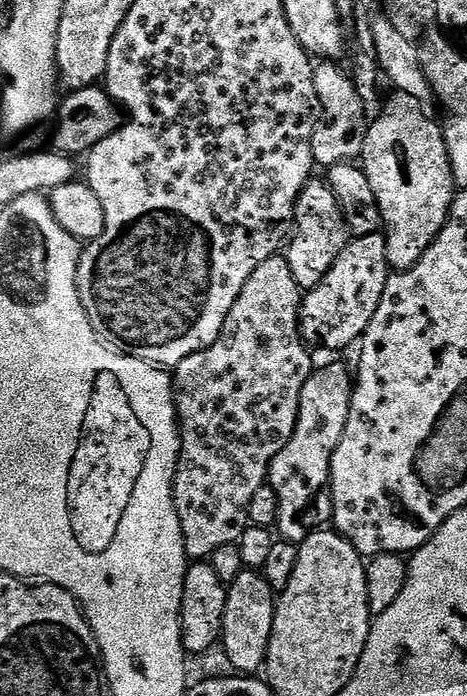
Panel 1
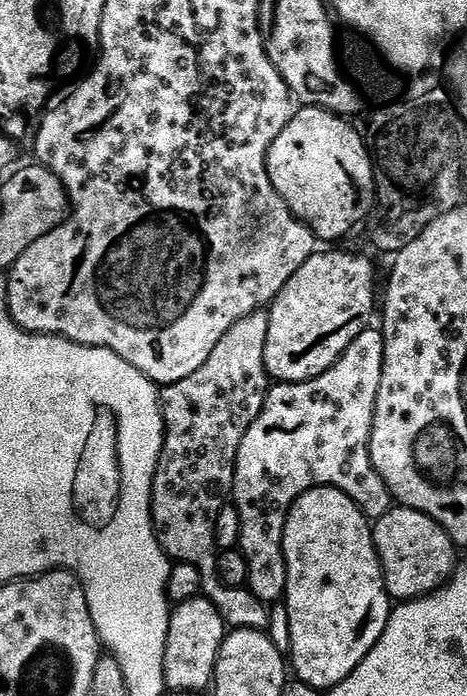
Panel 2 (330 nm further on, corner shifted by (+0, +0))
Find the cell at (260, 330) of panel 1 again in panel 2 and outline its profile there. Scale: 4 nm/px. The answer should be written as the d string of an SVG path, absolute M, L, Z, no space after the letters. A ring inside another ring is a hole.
M251 312L246 318L234 322L226 334L222 334L222 342L214 346L214 354L210 354L210 358L206 358L206 362L190 374L190 378L165 384L159 389L160 413L164 415L164 448L160 452L160 464L152 482L152 523L164 553L173 561L192 564L200 569L203 595L218 609L229 629L249 628L255 632L267 629L269 609L247 587L231 588L219 576L216 523L218 514L232 495L238 446L242 446L246 430L250 430L258 418L268 396L270 377L264 361L267 329L268 312Z

